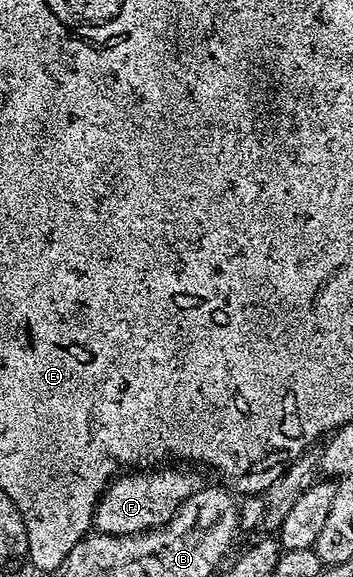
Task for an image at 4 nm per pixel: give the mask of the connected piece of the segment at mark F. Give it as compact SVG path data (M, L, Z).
M154 467L149 471L132 471L116 477L98 499L93 528L100 533L124 537L147 533L171 521L179 507L200 488L196 474L181 473L178 469L181 468Z

